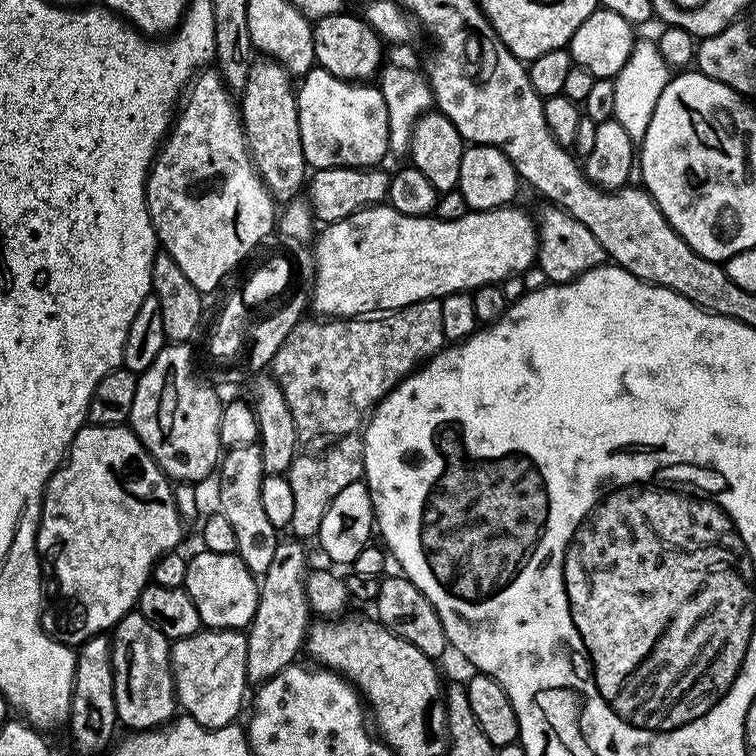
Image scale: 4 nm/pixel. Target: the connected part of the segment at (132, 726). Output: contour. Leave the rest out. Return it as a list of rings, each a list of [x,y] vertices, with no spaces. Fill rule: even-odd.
[[[139,610],[125,614],[111,629],[112,669],[116,719],[128,730],[159,728],[177,715],[176,687],[172,681],[170,641]]]

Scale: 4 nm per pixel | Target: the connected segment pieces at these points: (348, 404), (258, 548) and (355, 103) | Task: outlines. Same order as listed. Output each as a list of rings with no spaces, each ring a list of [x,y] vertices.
[[[440,300],[414,302],[379,318],[312,318],[301,319],[286,334],[286,342],[278,350],[270,365],[271,375],[284,389],[284,397],[294,414],[296,427],[296,457],[287,470],[290,490],[294,490],[294,518],[290,525],[293,537],[319,537],[322,514],[330,502],[350,482],[364,474],[364,438],[362,429],[366,414],[384,399],[384,393],[395,388],[404,377],[445,347],[442,334],[442,306]]]
[[[259,443],[227,449],[218,465],[220,476],[220,504],[218,511],[230,522],[236,539],[236,555],[242,558],[252,575],[262,578],[274,562],[274,550],[278,550],[281,537],[278,529],[266,518],[266,509],[262,506],[262,482],[266,473],[262,466],[262,454]]]
[[[322,67],[311,68],[299,81],[296,88],[298,102],[298,130],[302,130],[302,154],[309,169],[333,168],[375,168],[388,151],[388,115],[386,114],[386,95],[368,82],[343,80],[330,74]]]

